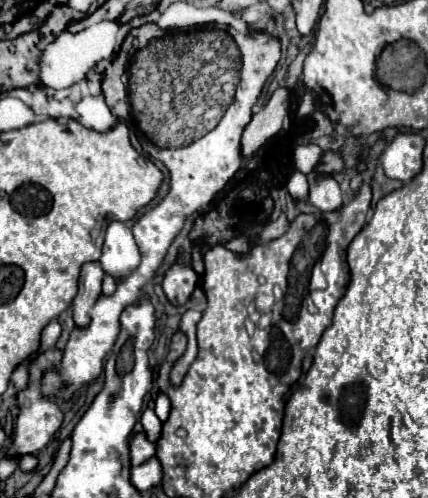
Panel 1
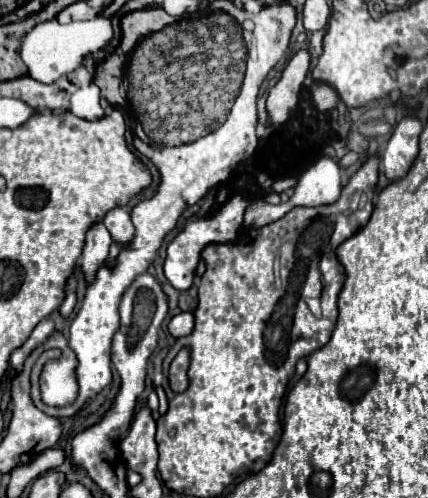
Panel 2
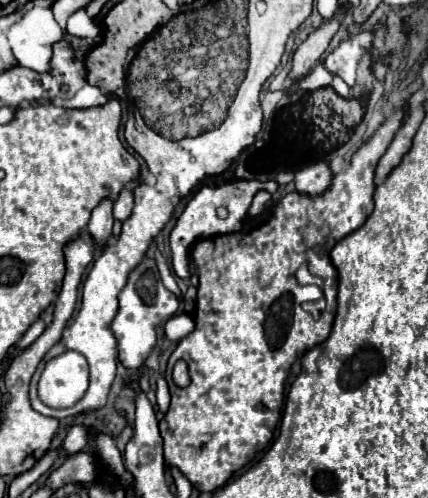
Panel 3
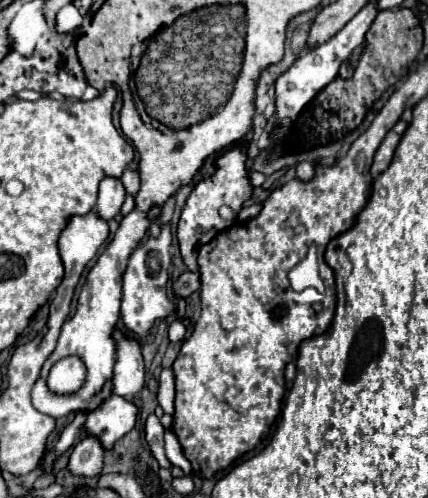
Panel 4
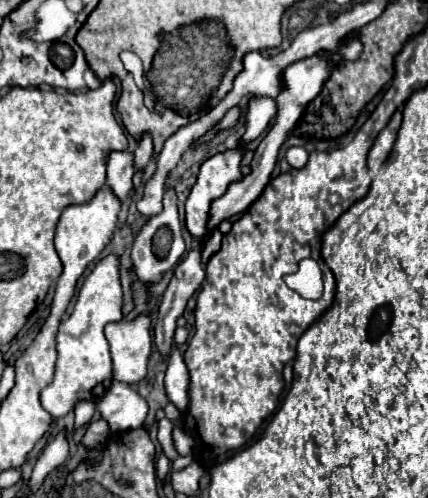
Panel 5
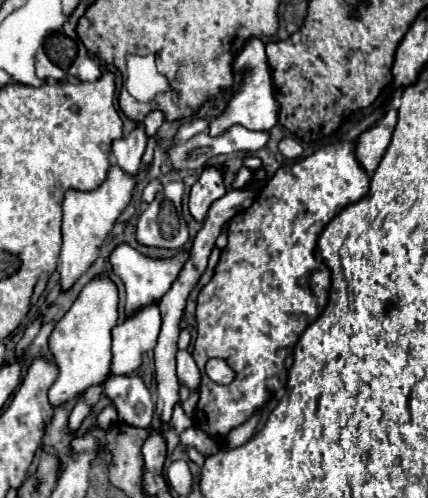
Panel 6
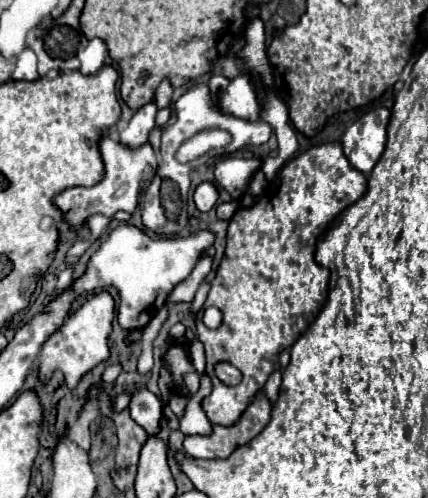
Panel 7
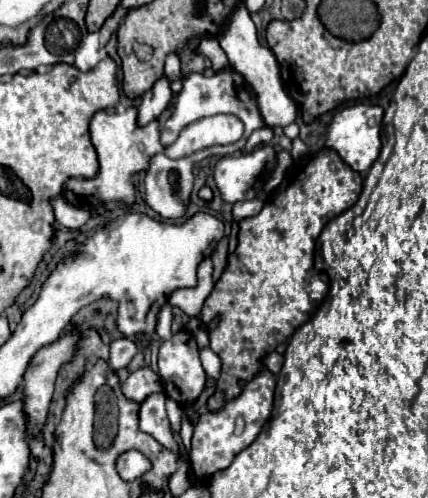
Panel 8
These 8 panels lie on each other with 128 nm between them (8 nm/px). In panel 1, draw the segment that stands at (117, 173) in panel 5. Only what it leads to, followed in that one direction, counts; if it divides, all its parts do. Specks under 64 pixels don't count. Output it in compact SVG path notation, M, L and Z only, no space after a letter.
M88 262L82 266L80 274L80 288L72 304L72 316L74 324L78 328L86 328L90 324L90 308L94 306L96 298L100 296L100 286L102 286L104 272L98 262Z

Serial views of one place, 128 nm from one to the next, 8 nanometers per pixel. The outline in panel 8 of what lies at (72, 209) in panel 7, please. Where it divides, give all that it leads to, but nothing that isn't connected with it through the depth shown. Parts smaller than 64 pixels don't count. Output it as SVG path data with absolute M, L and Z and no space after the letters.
M128 108L124 112L102 110L92 118L90 136L100 158L100 172L96 178L90 178L90 180L78 180L78 178L68 180L62 194L64 200L86 210L96 208L100 204L108 204L108 202L124 202L132 206L134 192L136 192L132 184L132 174L146 172L150 166L150 158L164 150L164 146L160 144L158 122L154 120L148 126L138 126L136 108Z

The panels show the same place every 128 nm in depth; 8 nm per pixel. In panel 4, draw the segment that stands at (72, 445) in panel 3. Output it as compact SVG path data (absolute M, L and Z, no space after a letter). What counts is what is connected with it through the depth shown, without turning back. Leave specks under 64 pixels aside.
M112 394L100 408L88 412L84 428L86 434L98 438L104 450L112 450L116 440L120 440L126 432L132 430L136 422L136 414L138 408L132 402Z

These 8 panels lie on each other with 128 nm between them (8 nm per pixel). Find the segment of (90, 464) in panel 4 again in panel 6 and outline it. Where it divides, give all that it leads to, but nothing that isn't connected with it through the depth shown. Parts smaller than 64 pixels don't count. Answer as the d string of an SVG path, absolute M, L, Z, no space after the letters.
M106 406L96 418L96 428L108 430L112 424L116 424L116 410L112 406Z

